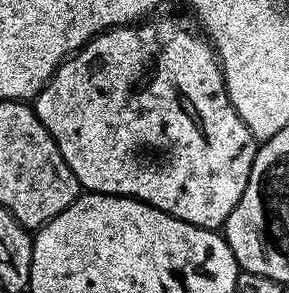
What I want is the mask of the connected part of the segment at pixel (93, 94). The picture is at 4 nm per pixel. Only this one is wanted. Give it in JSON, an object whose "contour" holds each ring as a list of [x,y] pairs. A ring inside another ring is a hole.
{"contour":[[[154,17],[141,20],[134,25],[117,25],[115,29],[99,33],[87,45],[76,50],[68,60],[63,61],[56,68],[54,75],[34,98],[34,108],[42,127],[50,131],[58,151],[62,151],[62,159],[66,159],[70,171],[74,171],[78,183],[87,192],[105,193],[115,197],[133,197],[139,201],[145,201],[147,205],[158,207],[186,223],[194,223],[203,229],[219,230],[226,223],[230,211],[238,207],[238,199],[242,199],[242,191],[246,191],[246,183],[250,179],[250,167],[256,158],[258,142],[238,115],[236,108],[230,103],[224,82],[224,70],[220,68],[212,42],[195,28],[188,29],[187,23],[180,17]]]}

